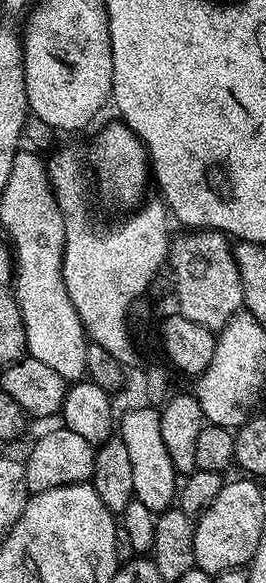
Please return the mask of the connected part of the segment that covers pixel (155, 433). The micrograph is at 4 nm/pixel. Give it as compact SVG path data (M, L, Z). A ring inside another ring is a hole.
M134 408L128 411L121 422L119 419L118 434L126 444L130 462L134 467L135 499L142 502L147 509L159 514L167 511L177 497L178 473L166 446L163 445L159 411L152 408Z

